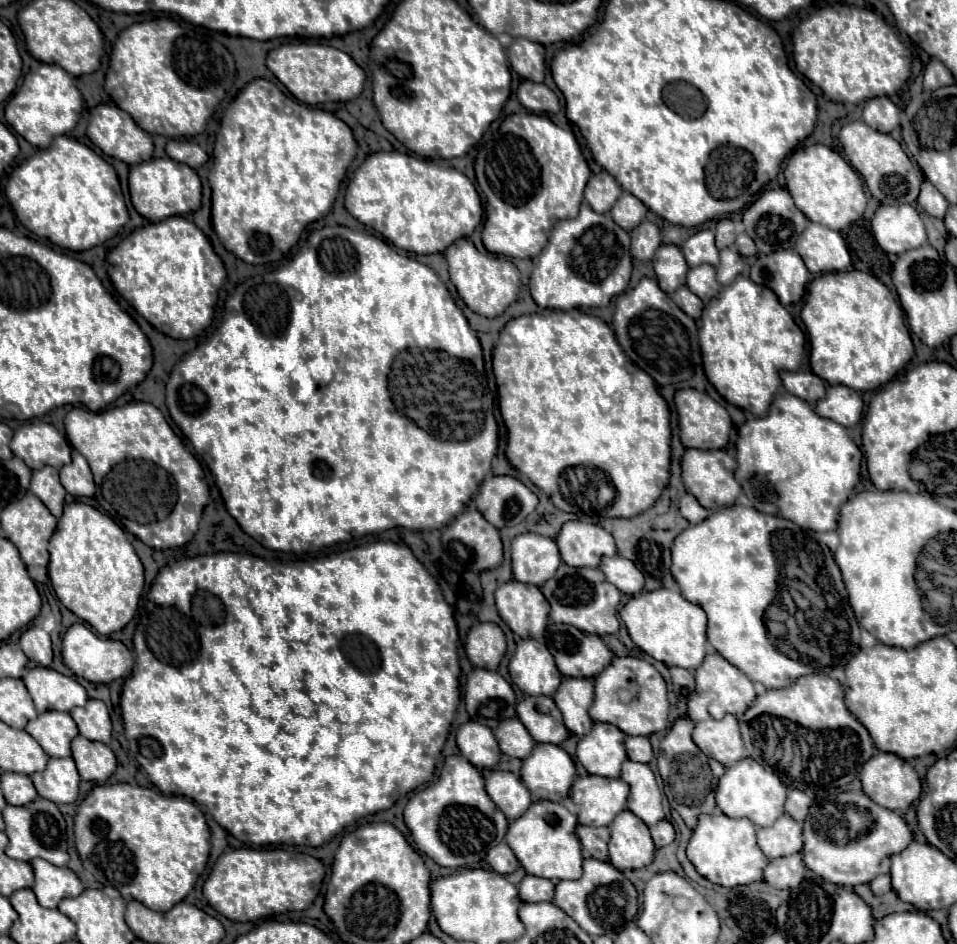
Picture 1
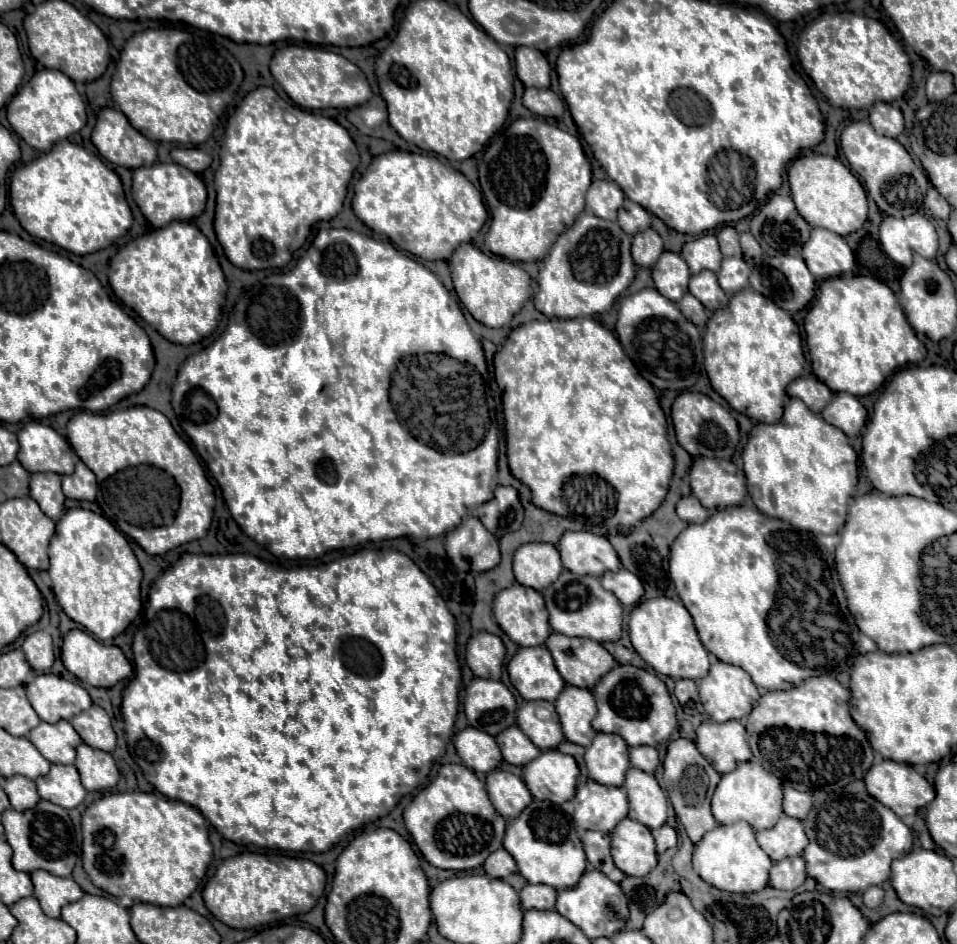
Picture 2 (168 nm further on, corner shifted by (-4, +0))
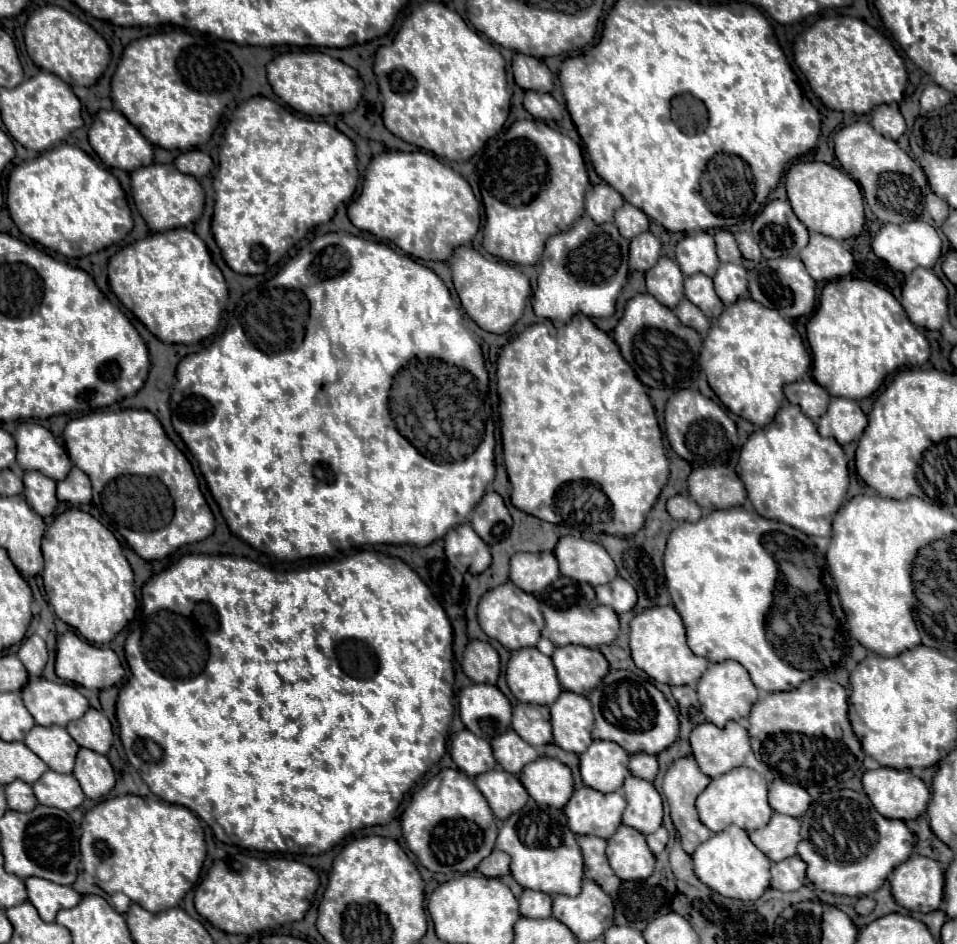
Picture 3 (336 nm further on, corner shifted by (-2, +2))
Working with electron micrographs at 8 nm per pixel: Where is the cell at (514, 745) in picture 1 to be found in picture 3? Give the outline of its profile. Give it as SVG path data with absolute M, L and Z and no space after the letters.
M513 729L491 739L491 749L493 749L497 763L505 771L511 771L513 775L521 773L527 763L531 763L539 757L537 749L531 747L529 743L525 743Z

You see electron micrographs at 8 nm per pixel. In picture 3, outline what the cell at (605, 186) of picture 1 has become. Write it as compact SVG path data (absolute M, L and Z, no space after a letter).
M599 183L599 185L591 187L585 195L585 211L595 223L611 223L613 213L623 203L625 203L623 197L607 183Z

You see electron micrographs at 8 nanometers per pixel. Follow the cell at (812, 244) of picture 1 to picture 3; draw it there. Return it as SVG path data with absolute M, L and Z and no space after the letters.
M809 233L809 243L799 257L815 281L835 281L853 269L851 251L847 251L841 241L821 233Z

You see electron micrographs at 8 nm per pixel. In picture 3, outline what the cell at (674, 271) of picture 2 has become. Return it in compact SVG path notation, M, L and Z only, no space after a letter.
M661 257L659 263L645 273L647 293L655 295L655 299L659 299L665 307L675 309L683 299L683 279L685 277L673 259Z

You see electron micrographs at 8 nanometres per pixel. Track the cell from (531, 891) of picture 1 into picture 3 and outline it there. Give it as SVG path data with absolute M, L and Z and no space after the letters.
M525 889L519 897L519 913L529 919L545 919L551 917L551 897L541 891L529 891Z

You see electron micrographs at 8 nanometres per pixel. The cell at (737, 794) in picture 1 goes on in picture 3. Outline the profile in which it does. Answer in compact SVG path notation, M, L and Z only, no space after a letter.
M737 767L725 775L711 779L707 789L697 799L699 821L713 833L723 831L727 825L737 825L745 831L765 827L773 809L767 803L767 779L749 767Z

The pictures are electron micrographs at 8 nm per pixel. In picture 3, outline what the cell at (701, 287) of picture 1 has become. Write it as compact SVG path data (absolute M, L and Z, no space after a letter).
M691 275L685 279L685 297L695 303L711 321L723 313L723 303L713 289L713 281L707 275Z

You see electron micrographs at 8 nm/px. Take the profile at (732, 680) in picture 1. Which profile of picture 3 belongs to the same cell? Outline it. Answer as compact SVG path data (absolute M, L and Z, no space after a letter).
M723 661L723 663L709 663L705 675L699 679L697 695L701 711L707 717L707 721L717 727L725 727L727 721L739 721L749 715L753 703L757 701L759 691L751 683L749 673L745 671L743 665L739 665L737 661Z

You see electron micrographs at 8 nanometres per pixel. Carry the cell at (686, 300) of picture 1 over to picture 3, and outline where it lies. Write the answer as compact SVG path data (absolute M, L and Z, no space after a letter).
M683 299L675 309L675 315L679 315L679 321L687 327L693 327L699 335L705 335L709 331L709 319L687 299Z

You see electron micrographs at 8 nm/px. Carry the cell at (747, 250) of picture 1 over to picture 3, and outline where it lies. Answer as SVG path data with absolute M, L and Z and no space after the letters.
M743 231L743 233L737 233L735 235L737 243L739 243L739 249L741 249L741 255L749 261L759 261L761 259L761 251L759 251L759 245L753 241L751 233Z

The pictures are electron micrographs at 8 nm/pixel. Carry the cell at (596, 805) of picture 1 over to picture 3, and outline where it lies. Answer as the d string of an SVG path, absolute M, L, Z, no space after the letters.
M581 787L565 805L565 815L573 833L609 839L621 825L625 805L621 793L599 793L591 787Z

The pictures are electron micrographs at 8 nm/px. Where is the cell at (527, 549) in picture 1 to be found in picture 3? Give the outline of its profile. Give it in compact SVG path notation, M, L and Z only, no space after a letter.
M515 553L511 557L511 581L527 591L539 593L559 577L559 565L553 553Z

